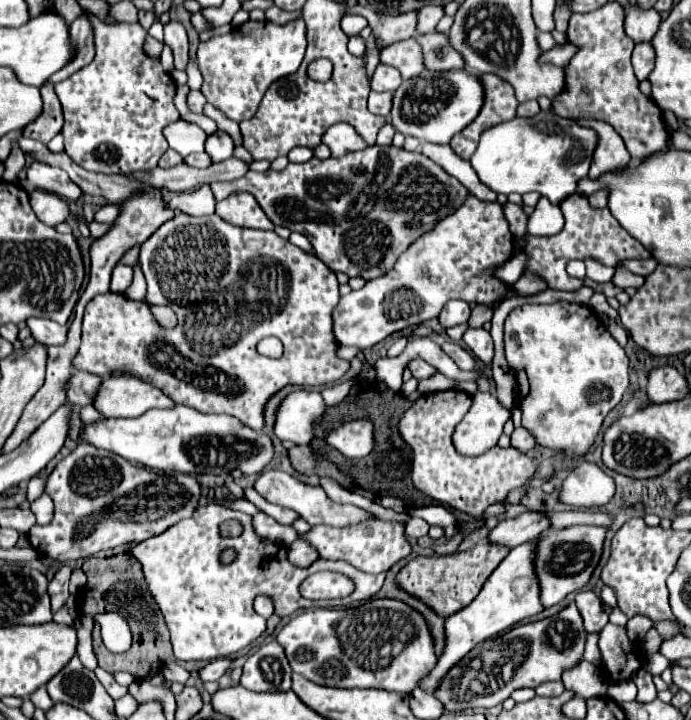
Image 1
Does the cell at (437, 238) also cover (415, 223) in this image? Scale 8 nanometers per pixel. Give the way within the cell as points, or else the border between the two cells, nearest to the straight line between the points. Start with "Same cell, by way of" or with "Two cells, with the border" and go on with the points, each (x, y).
Two cells, with the border (388, 271), (395, 265), (397, 258), (403, 252), (406, 252), (407, 248), (415, 240), (436, 228), (439, 220), (456, 212), (470, 195)

